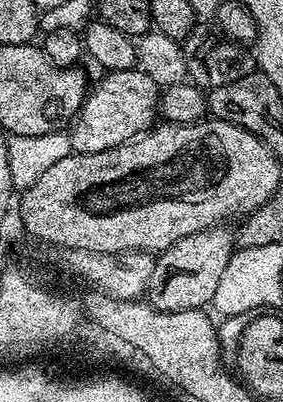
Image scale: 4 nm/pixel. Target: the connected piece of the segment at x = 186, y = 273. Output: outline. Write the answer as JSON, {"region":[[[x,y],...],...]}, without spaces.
{"region":[[[227,225],[181,237],[181,241],[158,252],[145,292],[146,302],[159,311],[197,311],[206,308],[214,300],[221,273],[225,273],[225,265],[229,265],[236,250],[232,228]]]}

